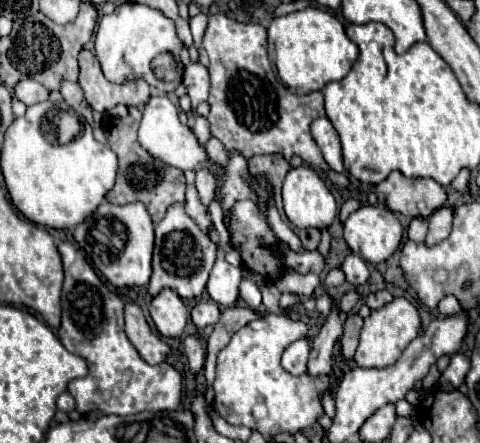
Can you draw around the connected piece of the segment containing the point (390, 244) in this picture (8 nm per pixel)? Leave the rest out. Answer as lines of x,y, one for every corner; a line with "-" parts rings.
361,206
343,224
343,238
345,238
347,246
351,248
351,252
359,254
365,262
371,262
371,264
385,262
399,248
401,236
403,236
403,228
401,228
399,220
395,218
393,212
389,212
381,206

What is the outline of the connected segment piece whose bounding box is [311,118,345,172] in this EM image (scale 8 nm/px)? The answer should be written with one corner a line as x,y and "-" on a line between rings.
317,118
311,124
311,136
317,142
319,150
323,152
325,162
335,170
335,172
343,172
343,156
341,156
341,142
339,136
333,128
333,124
329,122
329,118

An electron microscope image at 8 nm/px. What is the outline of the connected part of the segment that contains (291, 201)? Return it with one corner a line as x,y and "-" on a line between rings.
311,166
293,168
283,182
283,208
297,228
327,228
337,216
337,204
327,184

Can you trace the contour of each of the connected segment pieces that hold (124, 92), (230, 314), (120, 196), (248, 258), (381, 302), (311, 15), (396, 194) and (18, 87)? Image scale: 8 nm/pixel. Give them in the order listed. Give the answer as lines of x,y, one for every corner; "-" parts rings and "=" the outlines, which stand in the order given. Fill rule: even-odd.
85,48
79,52
79,84
89,106
97,112
109,112
117,104
143,106
151,96
149,84
145,80
131,80
125,84
109,82
101,72
95,54
=
229,306
223,308
221,312
221,320
215,324
213,334
207,338
207,358
205,358
205,380
207,380
207,390
205,390
205,400
211,406
213,404
213,376
215,376
215,358
217,352
221,352
221,348
225,348
225,344
229,344
231,336
243,328
245,324
249,324
251,320
261,318
261,314
253,308
241,308
241,306
=
129,108
127,118
113,118
107,130
107,146
117,154
119,158
119,170
117,170
117,182
107,192
107,200
113,204
129,204
129,202
143,202
153,218
155,224
161,222
167,208
173,202
185,200
185,176
179,168
173,168
173,172
163,172
155,166
155,158
149,156
145,148
137,142
137,128
139,128
141,112
137,108
=
237,200
231,208
231,212
223,218
227,232
231,236
231,244
233,248
241,254
243,266
247,270
251,270
253,274
259,274
263,278
265,284
273,284
277,282
277,278
285,272
285,270
293,270
299,274
321,274
323,270
323,256
319,250
303,250
303,252
293,252
289,248
289,244
281,242
279,238
273,236
273,230
269,228
265,216
259,212
259,206
253,200
-
277,244
277,248
275,248
=
379,290
379,292
369,294
369,296
367,296
367,300
365,300
365,304
367,304
371,310
377,310
377,308
385,306
385,304
387,304
387,302
391,302
391,300
393,300
393,296
391,296
387,290
=
313,6
273,18
267,28
267,41
275,52
271,62
280,81
295,94
323,90
325,84
341,80
359,56
359,48
347,38
343,24
329,12
=
391,172
385,182
377,184
377,198
393,212
401,212
407,218
429,218
437,208
447,202
447,192
433,178
405,178
401,172
=
19,80
13,88
13,94
15,94
17,100
25,102
27,106
43,102
43,100
49,98
49,90
45,86
41,86
39,82
35,82
35,80

